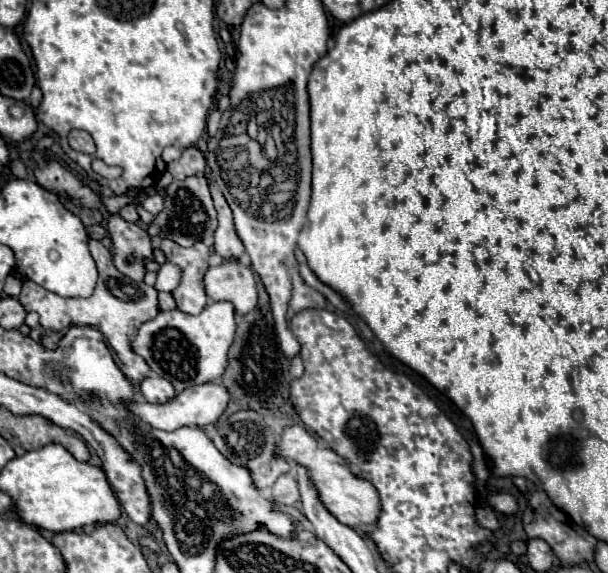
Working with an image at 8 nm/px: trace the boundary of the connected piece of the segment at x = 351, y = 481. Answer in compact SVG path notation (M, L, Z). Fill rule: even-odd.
M289 426L281 432L277 454L281 454L287 460L293 460L297 464L303 464L309 470L309 476L313 478L313 484L317 486L321 500L325 502L327 510L343 524L355 528L355 526L373 526L377 524L377 518L381 514L381 502L375 486L363 478L351 472L345 458L341 458L335 450L329 446L321 446L317 438L305 428L305 426Z

